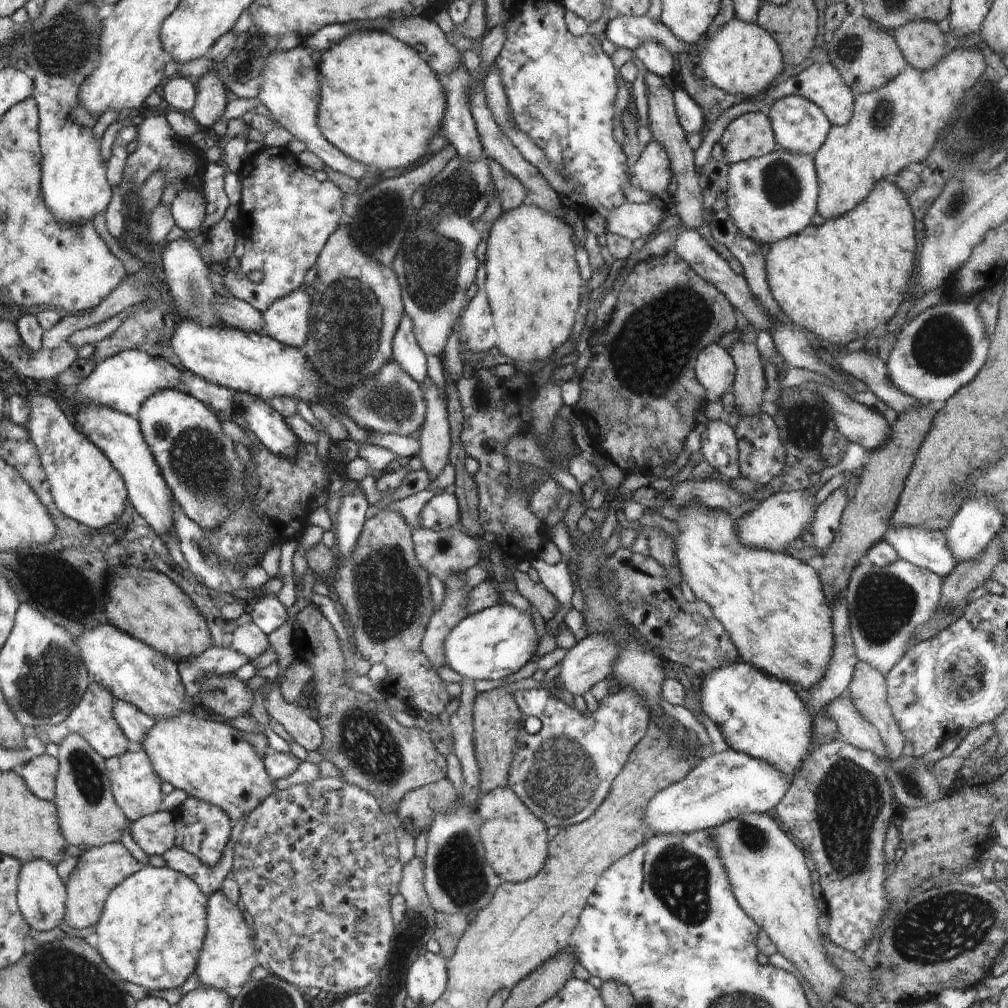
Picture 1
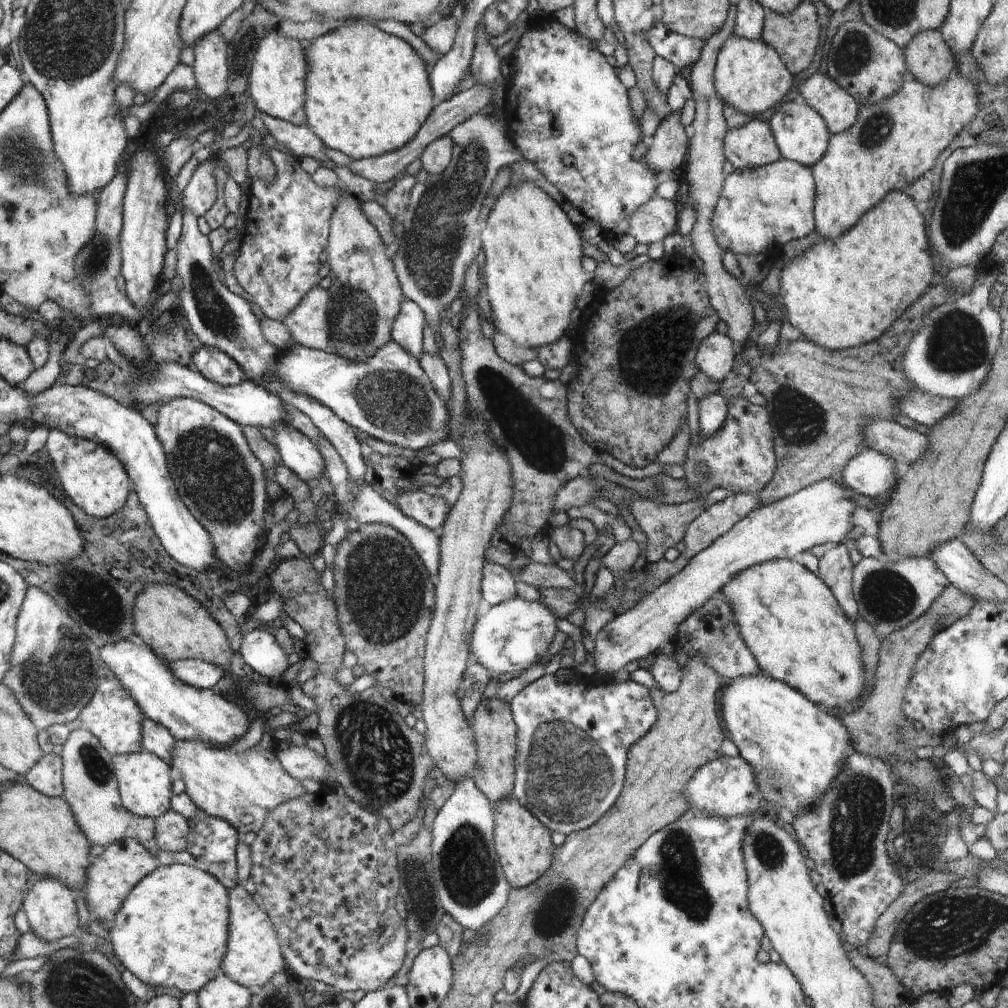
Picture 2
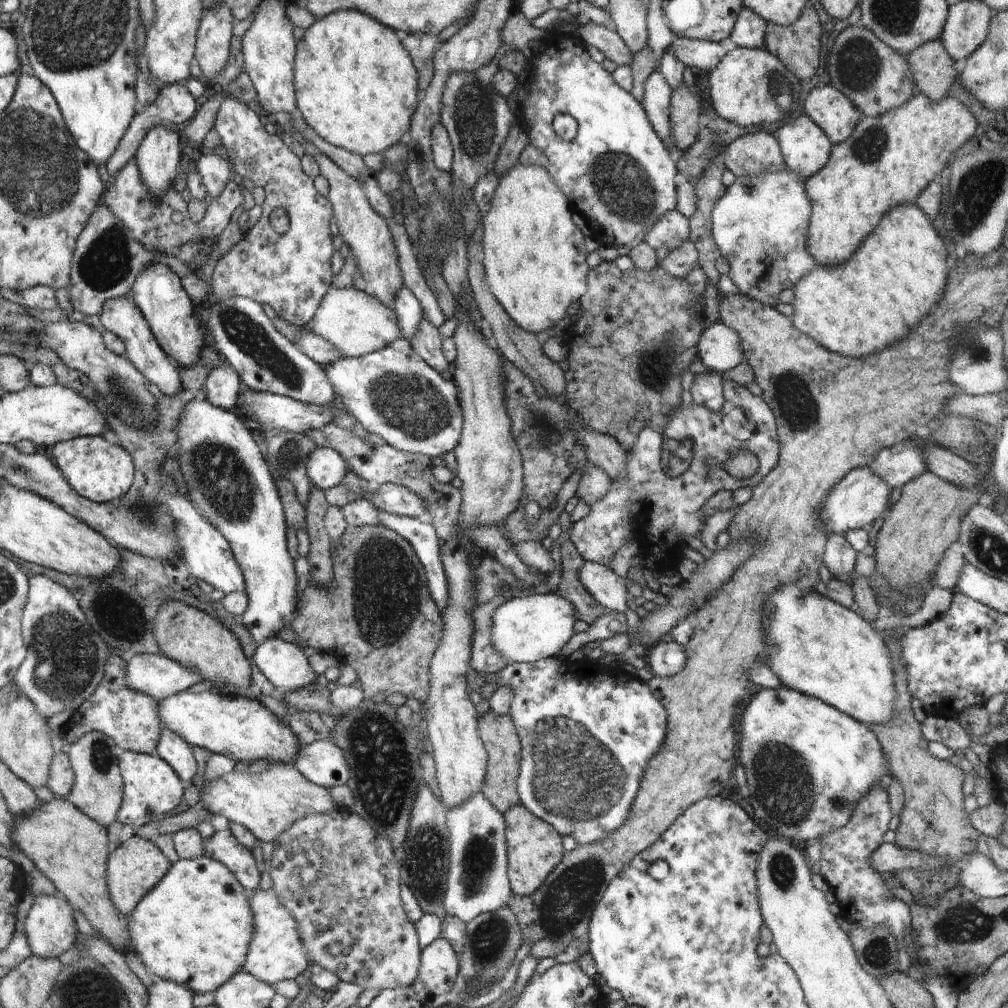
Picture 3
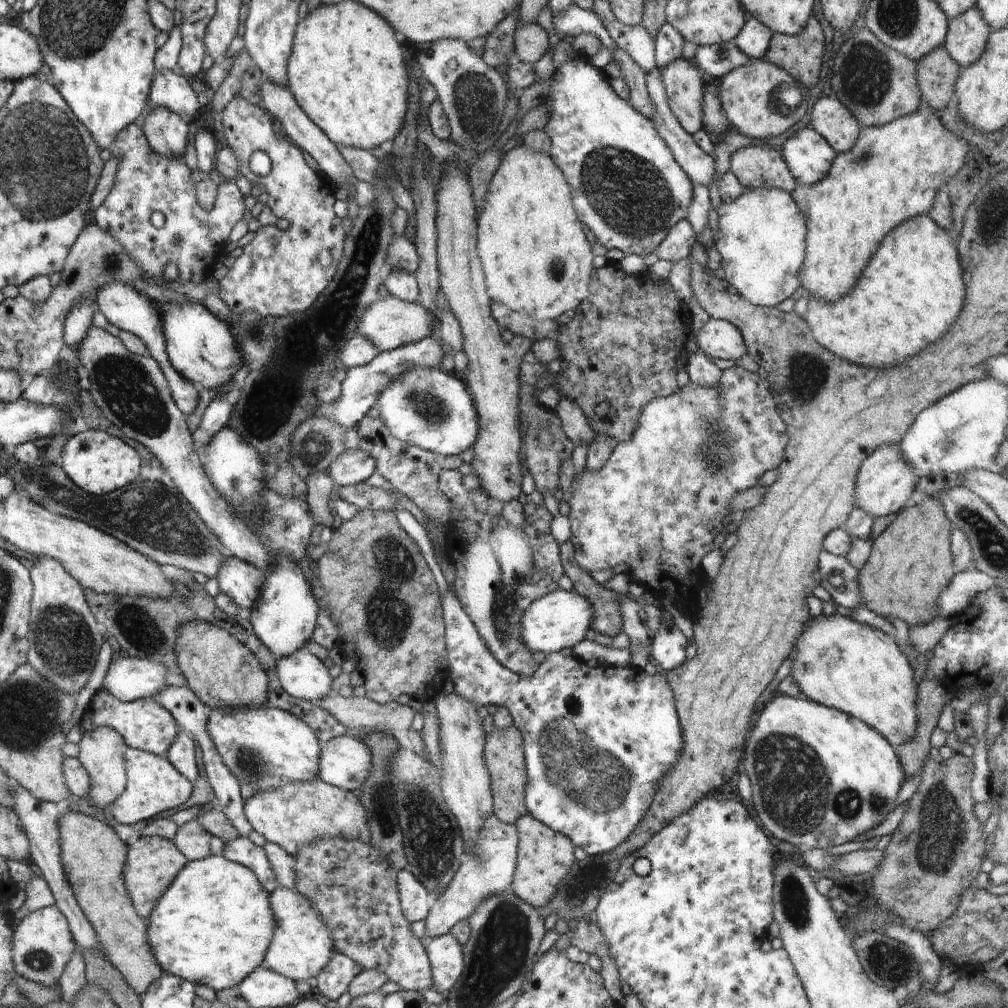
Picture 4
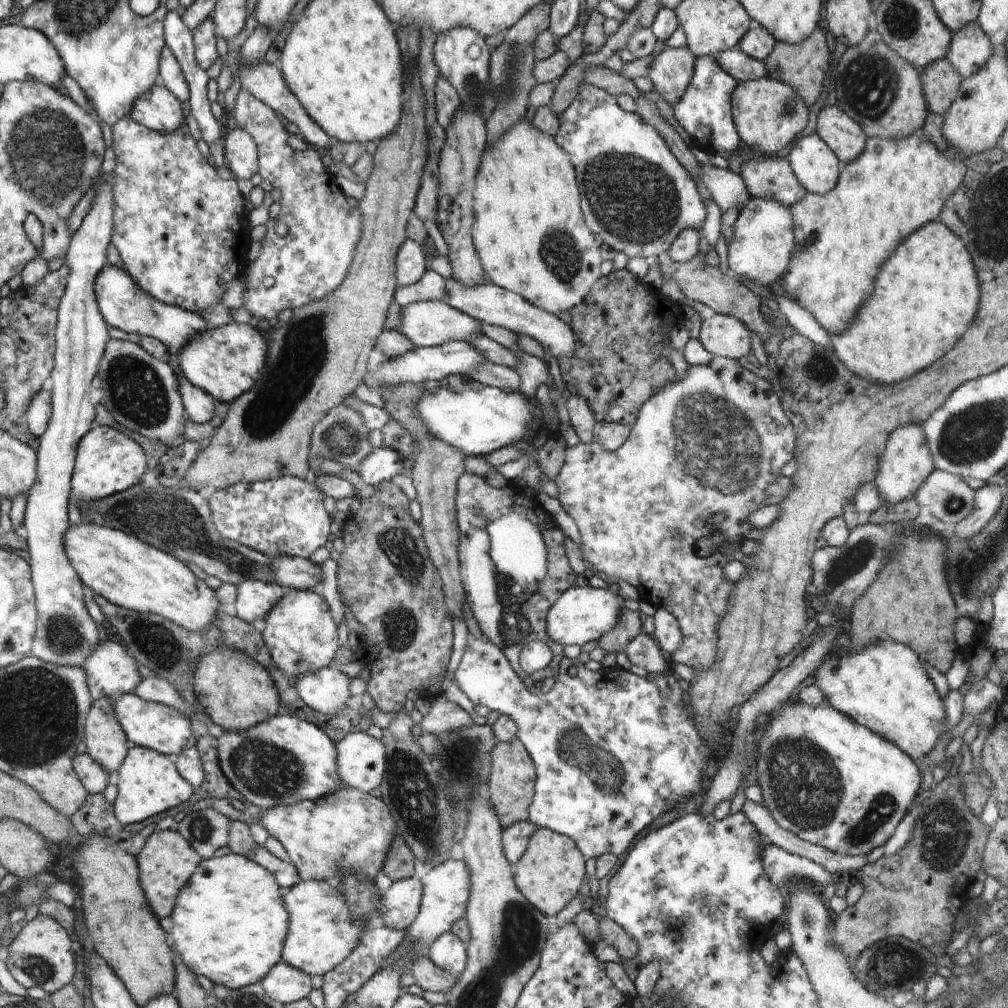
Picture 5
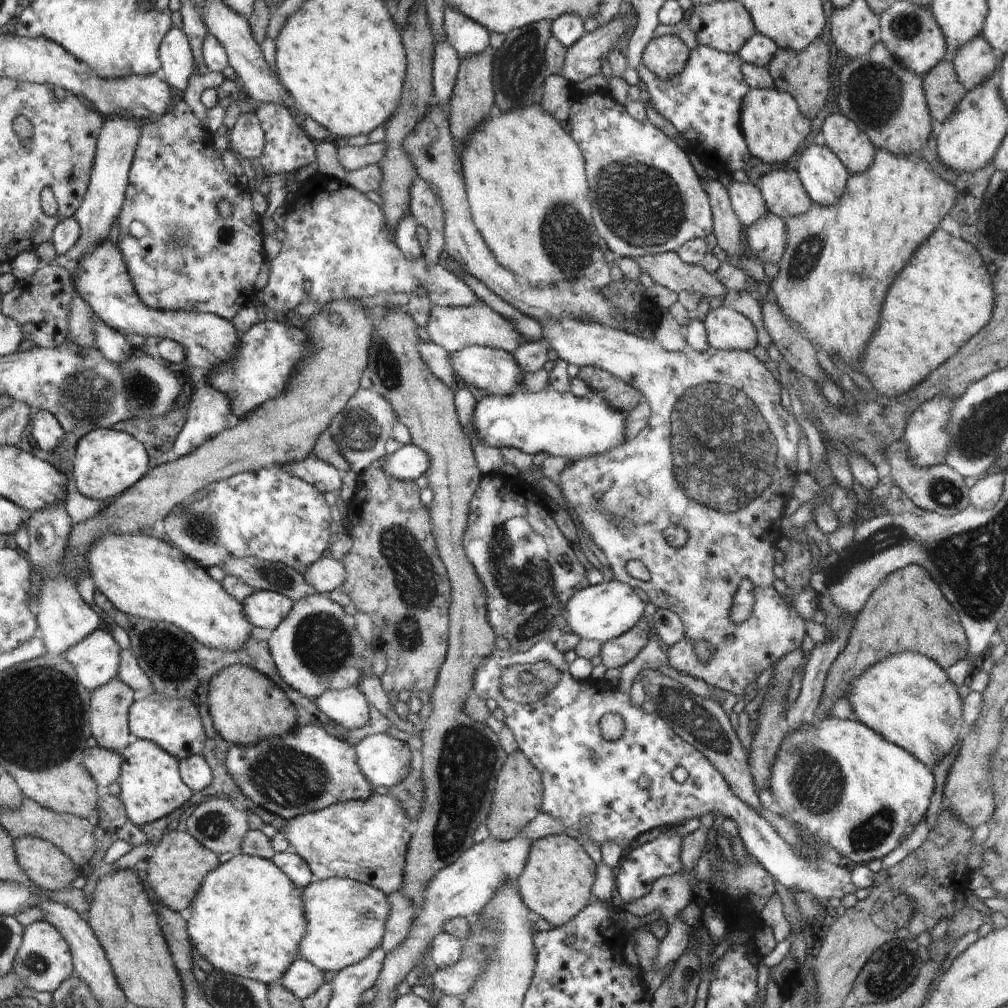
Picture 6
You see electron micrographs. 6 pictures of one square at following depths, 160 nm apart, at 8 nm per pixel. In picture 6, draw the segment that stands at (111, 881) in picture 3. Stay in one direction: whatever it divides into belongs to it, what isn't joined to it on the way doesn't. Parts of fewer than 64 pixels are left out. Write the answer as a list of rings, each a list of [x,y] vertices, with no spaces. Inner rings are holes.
[[[182,828],[166,833],[154,847],[154,855],[143,862],[143,881],[146,881],[149,895],[168,905],[168,908],[182,912],[196,900],[205,877],[220,866],[218,855],[204,848],[191,833]]]

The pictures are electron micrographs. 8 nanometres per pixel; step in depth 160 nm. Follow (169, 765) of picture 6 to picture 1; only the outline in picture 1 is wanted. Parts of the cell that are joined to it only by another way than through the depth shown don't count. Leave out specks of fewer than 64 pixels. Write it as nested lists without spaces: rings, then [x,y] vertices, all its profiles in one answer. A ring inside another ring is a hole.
[[[128,751],[124,755],[106,759],[107,775],[111,784],[113,796],[124,814],[133,822],[142,819],[143,816],[157,813],[162,804],[162,780],[158,778],[156,768],[153,768],[152,760],[148,752]]]

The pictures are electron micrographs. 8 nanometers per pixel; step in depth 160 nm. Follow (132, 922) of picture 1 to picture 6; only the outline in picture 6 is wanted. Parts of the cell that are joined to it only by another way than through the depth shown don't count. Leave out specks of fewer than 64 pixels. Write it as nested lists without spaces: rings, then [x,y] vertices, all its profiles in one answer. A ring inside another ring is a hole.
[[[240,852],[228,862],[220,863],[215,871],[205,877],[200,892],[190,907],[192,916],[187,924],[191,944],[213,968],[270,986],[278,983],[291,964],[299,958],[300,944],[308,928],[305,898],[302,889],[270,859]]]

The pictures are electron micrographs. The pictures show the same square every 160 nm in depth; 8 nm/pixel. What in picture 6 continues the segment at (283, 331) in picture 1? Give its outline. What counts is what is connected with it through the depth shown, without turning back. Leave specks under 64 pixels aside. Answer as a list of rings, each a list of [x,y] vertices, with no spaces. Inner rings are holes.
[[[483,301],[467,307],[432,305],[426,332],[432,339],[432,343],[441,346],[449,353],[454,353],[472,345],[504,349],[509,353],[513,353],[525,341],[523,334],[512,321],[509,321]]]

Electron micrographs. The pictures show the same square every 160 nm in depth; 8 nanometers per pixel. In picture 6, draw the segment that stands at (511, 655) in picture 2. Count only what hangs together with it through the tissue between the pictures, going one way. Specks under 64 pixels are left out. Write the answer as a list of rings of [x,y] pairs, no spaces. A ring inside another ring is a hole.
[[[613,579],[576,591],[564,609],[568,626],[574,634],[581,639],[605,643],[628,632],[644,618],[646,603],[632,586]]]

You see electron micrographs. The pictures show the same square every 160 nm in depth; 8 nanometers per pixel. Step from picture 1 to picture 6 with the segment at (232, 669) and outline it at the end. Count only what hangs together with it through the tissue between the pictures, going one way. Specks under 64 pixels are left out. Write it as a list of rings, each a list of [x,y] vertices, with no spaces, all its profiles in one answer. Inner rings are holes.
[[[96,629],[63,657],[72,663],[80,684],[94,690],[118,676],[121,650],[110,633]]]

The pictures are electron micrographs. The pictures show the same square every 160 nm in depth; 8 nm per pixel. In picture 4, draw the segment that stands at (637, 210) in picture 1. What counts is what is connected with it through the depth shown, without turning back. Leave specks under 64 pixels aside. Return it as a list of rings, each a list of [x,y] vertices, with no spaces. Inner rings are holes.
[[[686,219],[679,220],[660,243],[656,254],[660,259],[677,263],[691,254],[692,246],[696,244],[697,234]]]

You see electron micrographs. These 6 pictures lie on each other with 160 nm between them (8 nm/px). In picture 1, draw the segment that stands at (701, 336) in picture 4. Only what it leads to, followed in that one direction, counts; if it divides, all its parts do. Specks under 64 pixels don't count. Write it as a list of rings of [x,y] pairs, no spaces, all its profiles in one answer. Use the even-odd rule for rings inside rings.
[[[718,343],[704,347],[695,364],[695,378],[711,399],[720,399],[735,379],[736,367],[730,353]]]

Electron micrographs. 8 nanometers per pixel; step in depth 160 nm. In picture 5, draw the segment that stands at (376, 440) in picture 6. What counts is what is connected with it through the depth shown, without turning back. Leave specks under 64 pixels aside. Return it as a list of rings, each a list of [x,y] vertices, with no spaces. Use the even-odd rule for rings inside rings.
[[[352,405],[335,406],[312,429],[311,454],[338,461],[340,464],[356,471],[362,461],[373,451],[374,446],[368,441],[369,428],[363,416]]]

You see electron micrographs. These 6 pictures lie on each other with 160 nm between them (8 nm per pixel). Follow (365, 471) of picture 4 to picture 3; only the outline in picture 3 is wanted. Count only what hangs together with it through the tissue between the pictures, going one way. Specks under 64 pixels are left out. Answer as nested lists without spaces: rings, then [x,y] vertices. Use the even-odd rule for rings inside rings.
[[[332,447],[316,449],[306,463],[306,470],[312,484],[323,491],[341,484],[347,474],[351,475],[348,460]]]

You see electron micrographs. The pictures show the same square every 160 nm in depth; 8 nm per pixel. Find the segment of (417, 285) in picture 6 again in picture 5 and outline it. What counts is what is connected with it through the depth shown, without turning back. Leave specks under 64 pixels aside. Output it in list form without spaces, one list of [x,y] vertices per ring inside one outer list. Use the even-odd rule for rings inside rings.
[[[241,89],[229,118],[233,127],[246,129],[256,140],[258,173],[282,193],[280,213],[265,224],[268,231],[260,241],[262,250],[242,278],[245,283],[243,305],[254,315],[255,322],[272,320],[286,308],[306,307],[340,288],[352,268],[363,236],[363,212],[358,206],[348,204],[330,171],[326,172],[320,151],[312,148],[299,151],[288,145],[289,132],[283,118],[267,104]],[[278,222],[288,227],[286,236],[276,233]],[[445,279],[443,301],[455,309],[468,313],[471,317],[489,325],[498,325],[511,330],[516,335],[528,335],[535,338],[544,348],[546,354],[557,359],[571,357],[577,351],[577,340],[571,326],[562,321],[558,315],[532,304],[515,292],[500,288],[492,282],[479,285],[465,285],[456,279]],[[714,355],[707,365],[691,365],[687,368],[683,378],[675,378],[668,381],[663,387],[660,387],[642,407],[638,408],[636,422],[632,425],[626,442],[615,451],[607,451],[598,440],[592,440],[589,443],[578,443],[576,446],[567,447],[565,452],[565,461],[560,472],[553,480],[559,490],[557,499],[560,501],[564,512],[572,517],[581,534],[582,544],[579,544],[584,560],[592,563],[598,570],[598,573],[606,574],[610,582],[624,580],[632,584],[639,592],[641,600],[650,602],[654,608],[666,609],[678,621],[683,639],[680,646],[669,656],[670,663],[686,664],[693,668],[696,673],[709,671],[715,666],[717,659],[717,642],[720,621],[727,614],[731,607],[731,592],[733,591],[733,582],[724,579],[724,566],[729,562],[726,551],[732,551],[732,547],[738,544],[740,547],[743,541],[757,533],[751,529],[749,516],[756,510],[764,507],[767,500],[767,489],[781,475],[782,467],[792,461],[794,457],[796,436],[793,432],[791,421],[784,414],[781,400],[777,396],[771,382],[767,382],[750,370],[742,367],[737,360]],[[715,514],[724,514],[723,519],[717,524],[710,524],[710,518]],[[713,532],[723,532],[727,540],[711,556],[702,557],[696,553],[694,545],[699,538],[710,536]]]

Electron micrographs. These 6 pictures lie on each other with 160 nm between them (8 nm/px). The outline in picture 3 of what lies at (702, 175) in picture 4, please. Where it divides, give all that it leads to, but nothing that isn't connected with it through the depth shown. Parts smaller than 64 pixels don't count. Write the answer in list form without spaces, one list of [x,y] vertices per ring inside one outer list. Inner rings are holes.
[[[656,70],[645,80],[643,101],[641,104],[648,115],[650,124],[665,146],[674,148],[671,135],[669,110],[672,96],[671,86],[664,80],[661,72]]]

